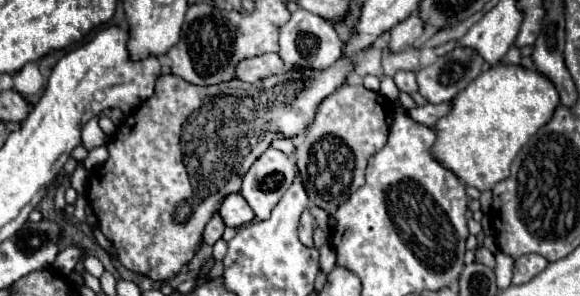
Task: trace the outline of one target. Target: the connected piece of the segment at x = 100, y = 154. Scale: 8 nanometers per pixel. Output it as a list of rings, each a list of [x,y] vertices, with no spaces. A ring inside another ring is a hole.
[[[97,147],[97,149],[89,151],[89,155],[87,155],[87,159],[83,161],[83,165],[85,165],[87,171],[91,171],[91,169],[95,169],[97,165],[103,165],[105,159],[107,159],[107,147]]]

